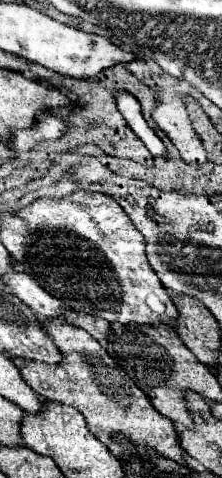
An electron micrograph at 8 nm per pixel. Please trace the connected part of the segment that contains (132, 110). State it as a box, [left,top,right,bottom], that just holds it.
[114,91,164,155]

